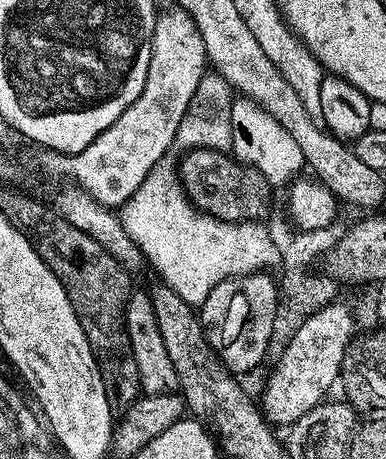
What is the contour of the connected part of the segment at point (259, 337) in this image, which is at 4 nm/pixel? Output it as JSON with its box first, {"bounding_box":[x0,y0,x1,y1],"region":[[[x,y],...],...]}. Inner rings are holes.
{"bounding_box":[197,271,280,375],"region":[[[267,271],[246,273],[217,283],[217,287],[209,291],[209,295],[198,310],[197,316],[207,334],[211,350],[218,354],[220,361],[232,374],[240,375],[239,373],[247,373],[250,369],[257,368],[262,363],[267,348],[273,345],[273,319],[277,314],[280,293],[276,278],[274,276],[271,278],[269,274]]]}

